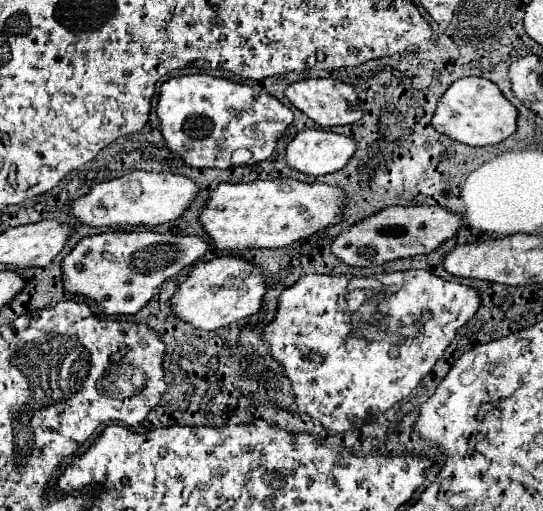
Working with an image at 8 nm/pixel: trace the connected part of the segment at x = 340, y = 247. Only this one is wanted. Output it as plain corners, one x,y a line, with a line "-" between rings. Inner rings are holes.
388,206
372,216
342,230
332,240
332,254
348,266
366,268
378,266
396,258
428,254
436,250
444,240
450,240
460,228
460,216
438,206

